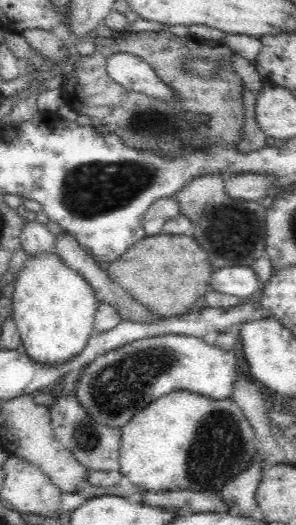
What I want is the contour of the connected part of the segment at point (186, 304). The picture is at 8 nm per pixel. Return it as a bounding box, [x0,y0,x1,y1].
[104,232,212,319]

